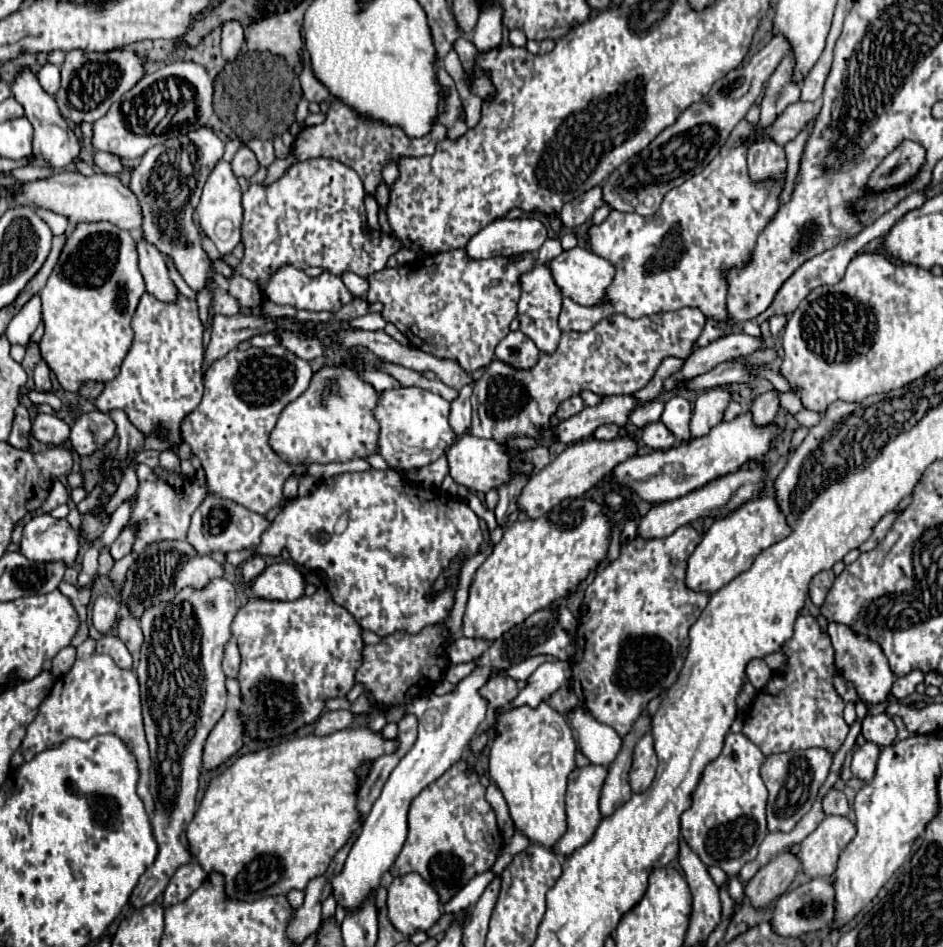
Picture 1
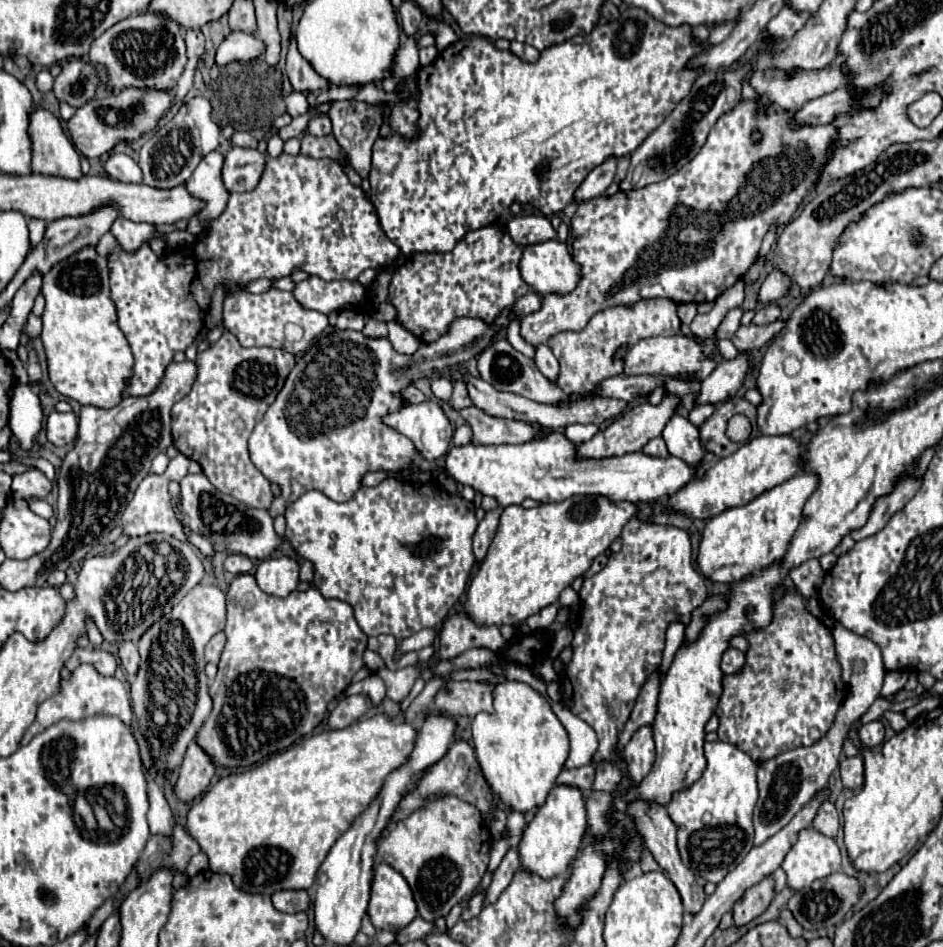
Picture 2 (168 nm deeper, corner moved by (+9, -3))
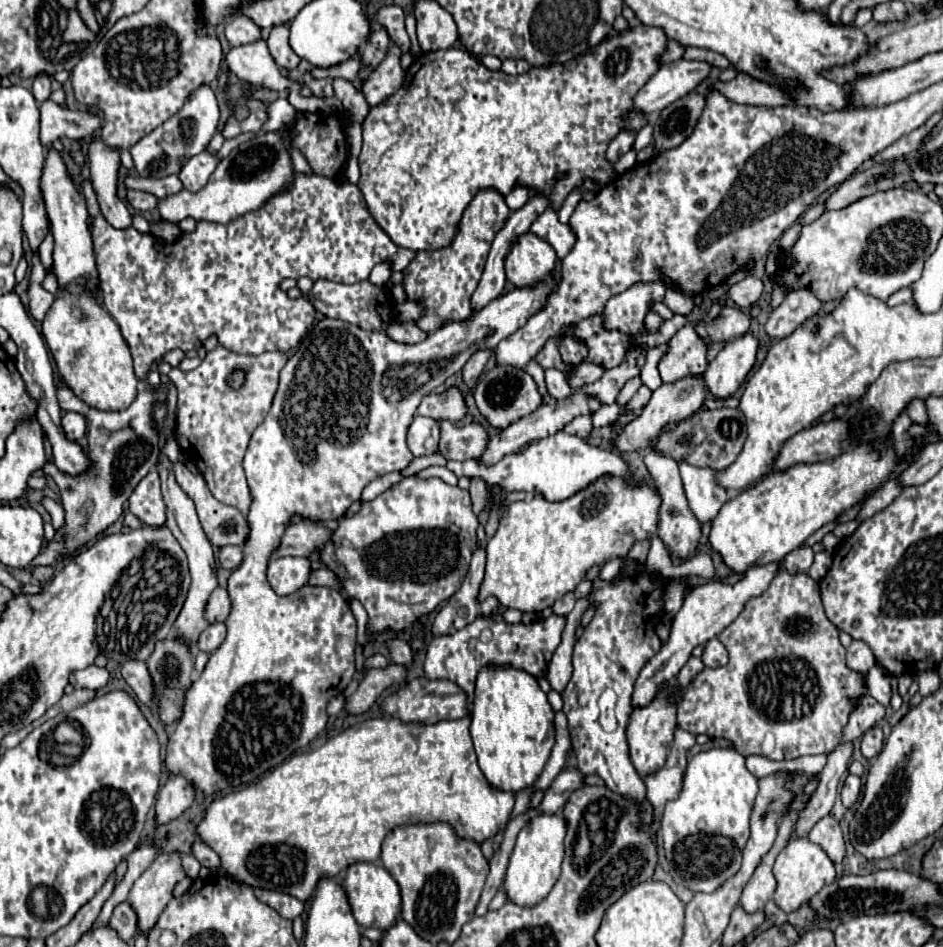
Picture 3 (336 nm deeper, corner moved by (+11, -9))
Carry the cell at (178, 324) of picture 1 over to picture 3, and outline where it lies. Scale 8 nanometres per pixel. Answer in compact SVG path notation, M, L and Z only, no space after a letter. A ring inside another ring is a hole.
M297 173L295 175L295 181L293 185L289 187L289 191L281 193L281 195L275 195L271 201L267 201L267 205L263 205L259 211L253 211L253 213L247 213L231 223L209 223L209 221L197 221L197 227L195 231L187 231L187 233L181 233L179 239L175 243L159 243L159 239L155 239L151 233L139 233L135 227L127 227L127 231L119 231L115 227L111 227L105 219L103 219L103 213L99 211L99 205L97 205L97 199L95 199L95 191L91 187L91 181L85 179L79 183L79 193L83 195L83 199L87 201L87 211L89 211L89 217L91 217L91 233L93 233L93 247L95 247L95 255L97 255L97 269L99 269L99 281L101 281L101 295L103 295L103 305L105 309L111 313L111 317L117 321L129 349L131 349L131 355L133 355L133 361L135 361L135 373L139 379L145 379L147 371L151 369L151 363L155 363L159 357L163 357L167 351L171 349L183 349L183 351L189 351L189 349L195 349L209 337L209 335L217 335L219 339L219 345L223 345L225 349L233 351L233 353L247 353L247 355L261 355L265 351L289 351L293 347L299 345L299 341L303 339L303 335L311 329L311 325L315 323L315 309L313 305L307 301L307 299L289 299L285 291L279 289L281 281L285 277L311 277L311 279L331 279L331 281L345 281L345 283L357 283L357 281L363 281L369 277L371 269L381 263L381 261L389 261L393 265L395 271L403 271L407 267L407 263L411 263L411 259L415 257L415 251L411 249L403 249L403 247L397 247L389 235L373 221L373 217L369 215L367 211L367 205L365 205L365 199L359 191L357 185L351 185L349 181L341 181L341 179L327 179L327 177L319 177L319 175L301 175ZM277 307L285 307L287 309L287 321L281 323L275 315Z

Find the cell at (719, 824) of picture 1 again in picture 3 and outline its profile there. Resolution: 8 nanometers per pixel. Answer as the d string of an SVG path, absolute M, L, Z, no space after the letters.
M709 749L689 759L681 795L665 805L661 819L661 845L669 865L669 875L677 885L691 891L711 893L723 881L737 873L741 865L741 853L749 839L749 815L757 795L757 777L745 767L745 757L735 749Z

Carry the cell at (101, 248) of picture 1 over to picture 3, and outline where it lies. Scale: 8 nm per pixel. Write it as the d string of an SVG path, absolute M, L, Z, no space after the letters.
M69 285L67 289L59 289L55 295L55 301L51 309L47 311L43 319L43 337L47 341L47 347L55 359L57 371L65 379L65 383L71 387L71 391L85 401L89 407L99 411L123 411L127 409L135 397L137 397L137 375L133 371L133 359L131 351L119 331L119 325L111 319L111 315L95 301L95 295L85 293L77 285Z

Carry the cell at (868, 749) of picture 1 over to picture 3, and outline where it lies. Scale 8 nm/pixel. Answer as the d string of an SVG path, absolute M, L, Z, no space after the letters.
M849 775L841 787L841 801L843 801L843 807L851 807L857 799L859 799L859 793L861 793L861 779L857 775Z

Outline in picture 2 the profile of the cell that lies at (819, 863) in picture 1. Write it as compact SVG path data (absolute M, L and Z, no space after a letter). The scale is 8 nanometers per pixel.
M813 827L801 829L793 849L785 855L783 869L787 873L787 885L797 891L839 871L841 853L833 837L827 837Z

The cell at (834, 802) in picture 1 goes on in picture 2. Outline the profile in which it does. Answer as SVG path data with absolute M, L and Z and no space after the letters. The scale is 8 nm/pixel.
M825 799L821 803L821 809L817 811L817 817L813 819L813 827L817 831L821 831L823 835L829 835L829 837L835 837L837 835L837 829L839 829L839 815L837 815L837 809L835 805Z

